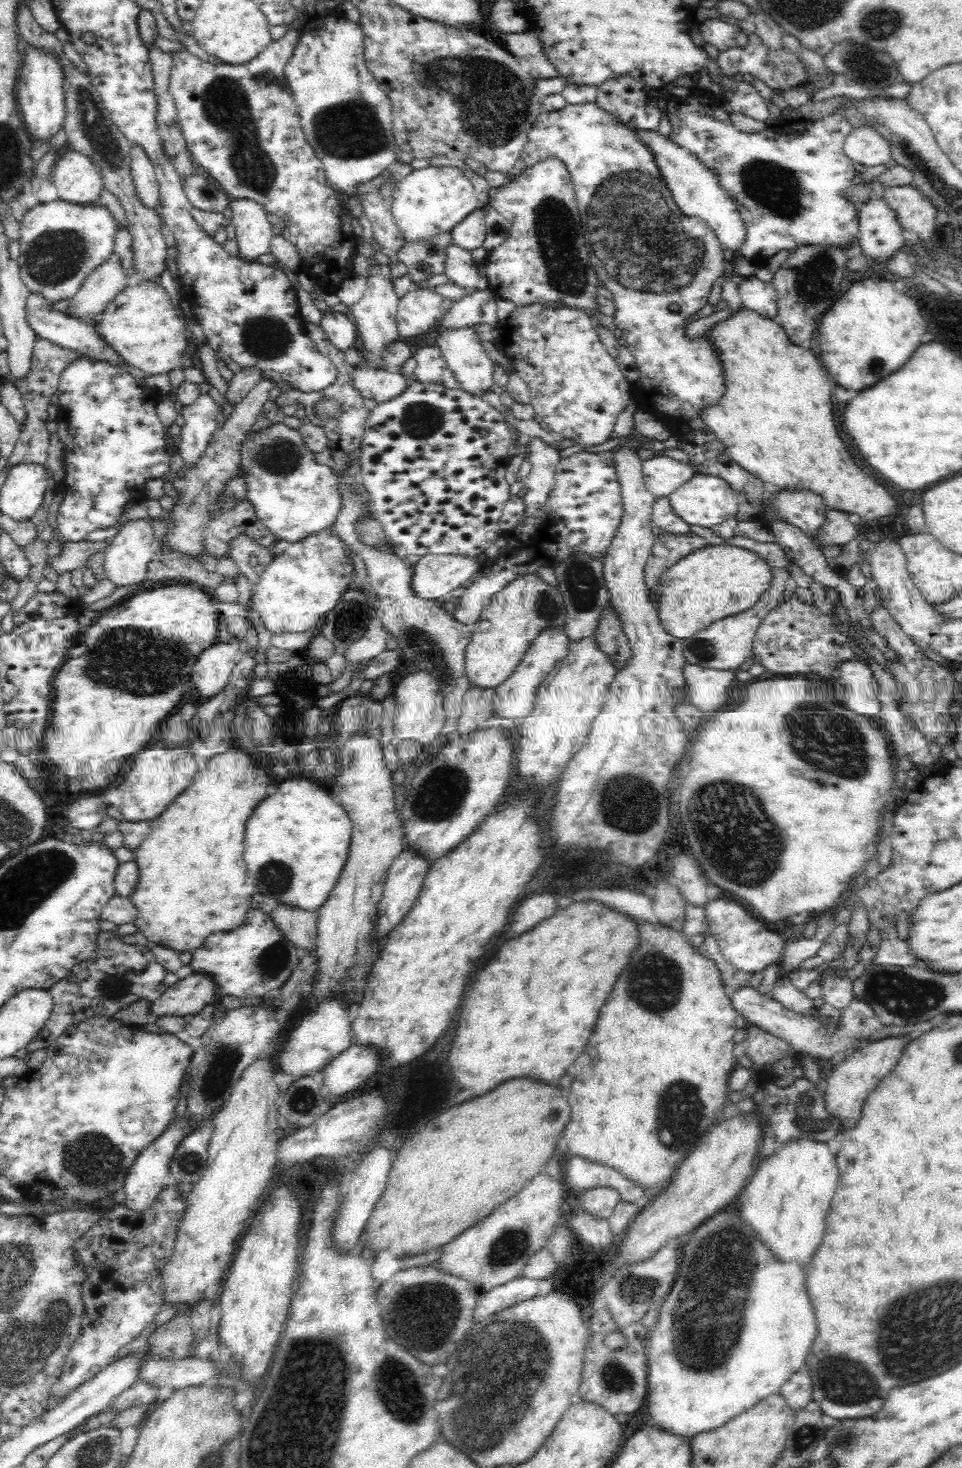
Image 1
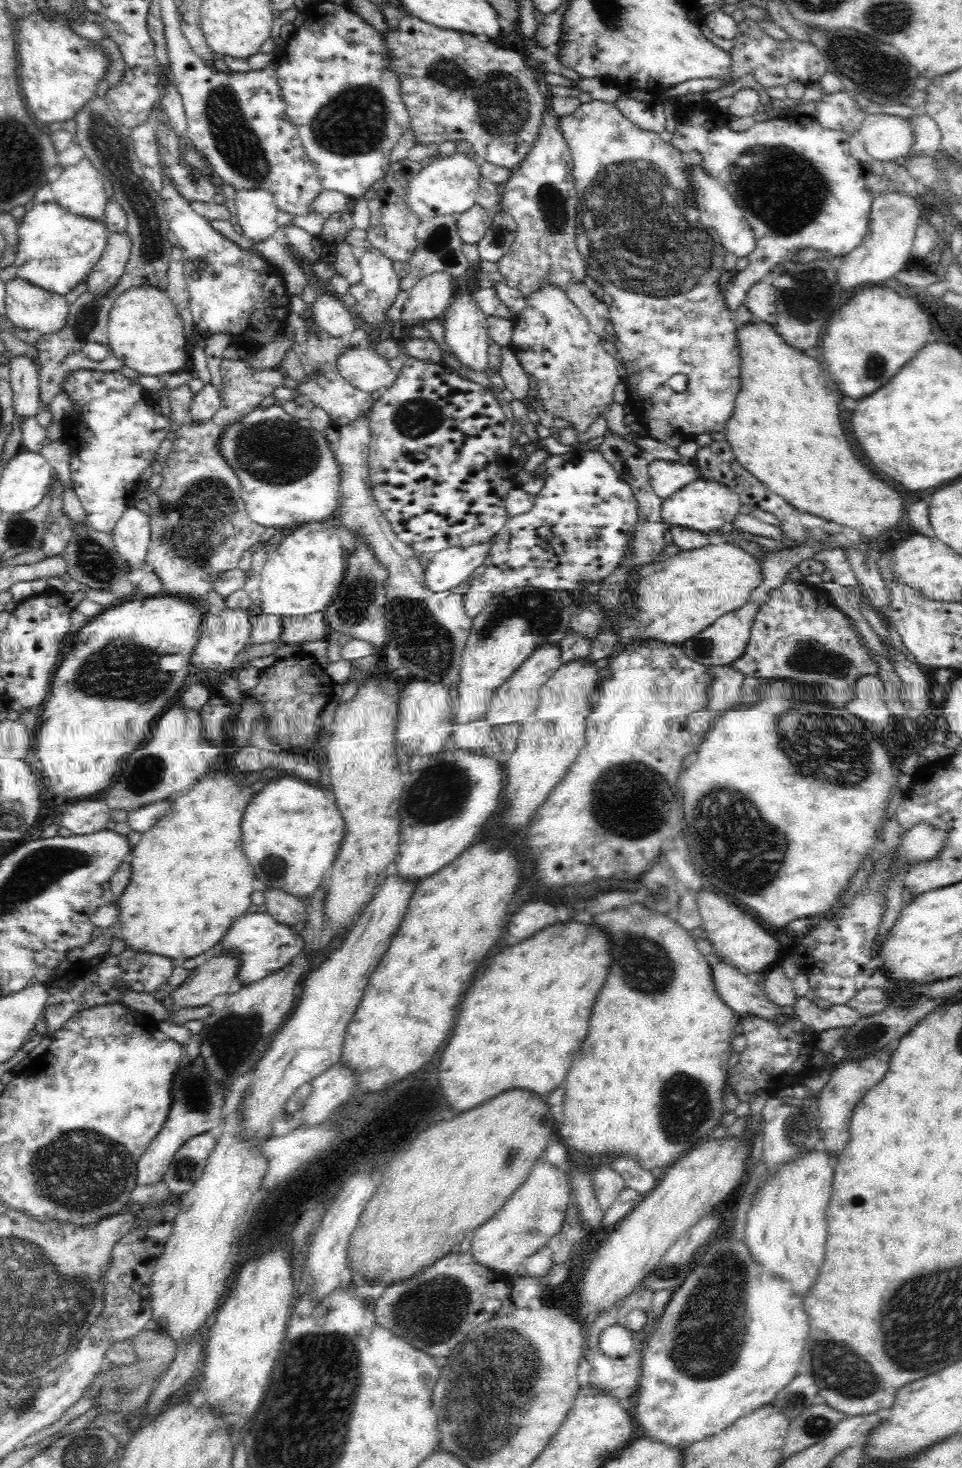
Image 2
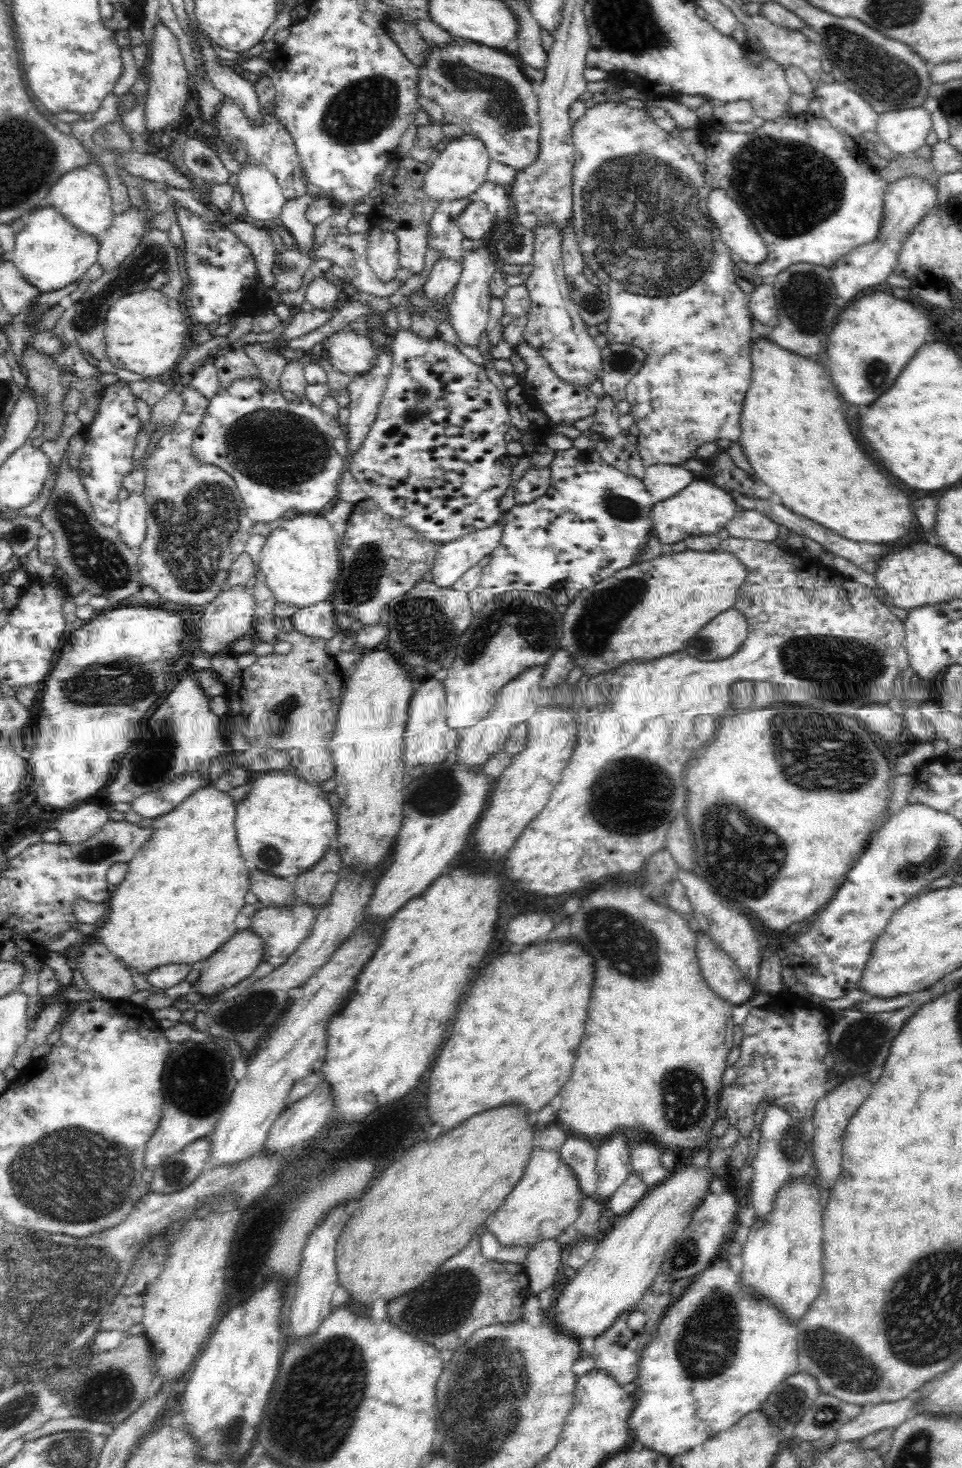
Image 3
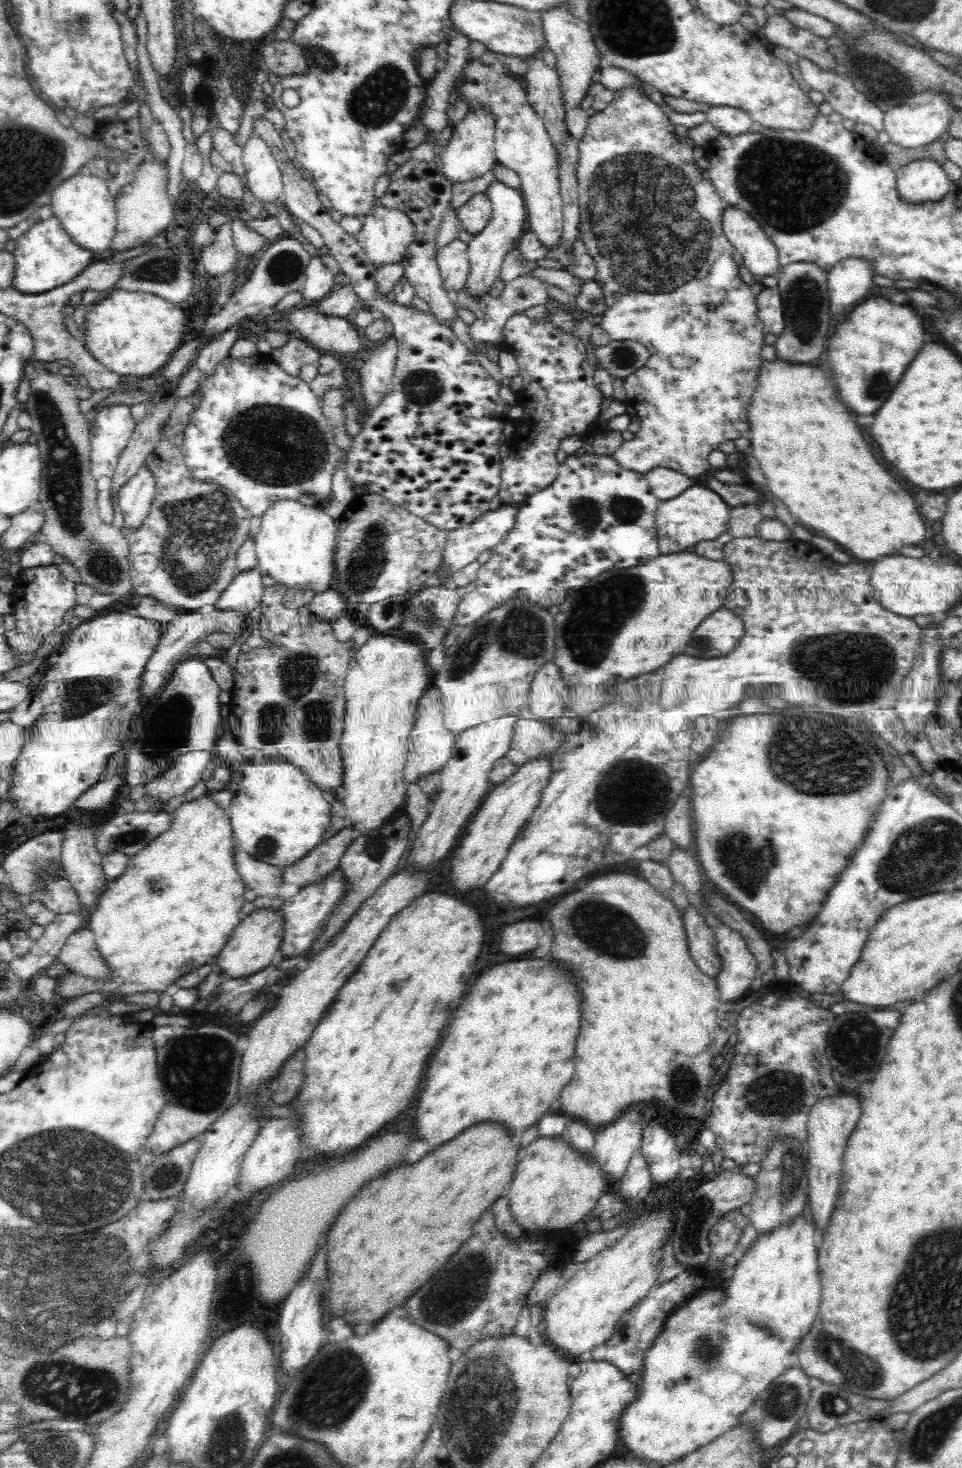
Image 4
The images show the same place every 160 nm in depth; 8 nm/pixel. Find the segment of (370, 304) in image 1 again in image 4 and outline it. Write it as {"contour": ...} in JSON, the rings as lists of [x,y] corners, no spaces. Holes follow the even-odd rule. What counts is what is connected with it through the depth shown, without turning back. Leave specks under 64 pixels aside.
{"contour":[[[380,204],[362,220],[363,228],[356,240],[371,263],[377,268],[401,263],[406,248],[415,240],[412,221],[402,210],[388,210]]]}

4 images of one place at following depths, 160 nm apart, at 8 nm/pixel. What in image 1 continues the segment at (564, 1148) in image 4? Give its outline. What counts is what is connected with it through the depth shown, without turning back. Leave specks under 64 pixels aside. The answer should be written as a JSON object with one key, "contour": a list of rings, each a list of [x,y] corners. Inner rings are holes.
{"contour":[[[542,1171],[521,1192],[500,1204],[490,1216],[440,1248],[440,1256],[432,1265],[467,1280],[471,1286],[479,1288],[480,1293],[490,1292],[492,1288],[520,1277],[528,1258],[545,1249],[546,1242],[553,1236],[566,1198],[563,1182]]]}

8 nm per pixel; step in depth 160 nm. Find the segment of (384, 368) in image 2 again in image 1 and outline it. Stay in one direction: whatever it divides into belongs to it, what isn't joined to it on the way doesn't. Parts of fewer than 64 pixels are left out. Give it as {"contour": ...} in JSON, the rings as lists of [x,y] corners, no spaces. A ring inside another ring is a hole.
{"contour":[[[360,366],[351,368],[350,377],[364,399],[371,398],[378,404],[402,394],[408,380],[408,376],[400,372],[379,368],[360,369]]]}

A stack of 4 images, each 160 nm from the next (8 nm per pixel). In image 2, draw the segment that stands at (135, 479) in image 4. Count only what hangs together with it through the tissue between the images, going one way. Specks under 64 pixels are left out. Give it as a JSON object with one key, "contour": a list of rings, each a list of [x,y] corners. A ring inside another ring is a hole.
{"contour":[[[130,505],[116,523],[111,536],[116,552],[121,554],[129,570],[136,572],[142,568],[151,542],[150,517]]]}

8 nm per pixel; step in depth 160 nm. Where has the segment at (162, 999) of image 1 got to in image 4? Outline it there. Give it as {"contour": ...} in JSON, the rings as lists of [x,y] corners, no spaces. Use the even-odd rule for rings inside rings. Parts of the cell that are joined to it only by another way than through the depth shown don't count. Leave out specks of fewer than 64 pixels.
{"contour":[[[269,902],[264,908],[255,910],[244,916],[240,924],[236,925],[230,940],[216,956],[216,964],[221,974],[228,978],[244,978],[250,974],[256,974],[266,968],[278,958],[279,946],[283,937],[283,916],[279,902]]]}

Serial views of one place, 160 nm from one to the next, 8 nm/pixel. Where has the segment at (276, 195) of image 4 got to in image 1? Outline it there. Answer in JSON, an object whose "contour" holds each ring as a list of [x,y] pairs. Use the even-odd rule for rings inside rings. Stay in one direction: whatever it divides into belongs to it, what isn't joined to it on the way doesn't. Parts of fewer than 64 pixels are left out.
{"contour":[[[233,199],[229,203],[232,209],[231,224],[236,228],[236,242],[240,251],[240,261],[255,262],[260,256],[269,251],[272,237],[278,232],[278,229],[268,223],[268,216],[264,207],[254,200]]]}

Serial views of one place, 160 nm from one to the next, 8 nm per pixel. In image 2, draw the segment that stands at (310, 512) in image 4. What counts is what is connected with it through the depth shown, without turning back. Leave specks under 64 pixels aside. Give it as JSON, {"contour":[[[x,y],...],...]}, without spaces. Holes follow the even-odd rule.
{"contour":[[[333,520],[302,524],[286,531],[282,543],[267,553],[259,588],[260,612],[282,618],[323,612],[341,588],[347,556]]]}

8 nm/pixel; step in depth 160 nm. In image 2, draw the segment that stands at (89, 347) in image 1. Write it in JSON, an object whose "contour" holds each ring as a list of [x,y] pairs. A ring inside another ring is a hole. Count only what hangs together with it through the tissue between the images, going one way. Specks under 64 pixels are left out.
{"contour":[[[20,277],[6,283],[7,317],[16,326],[54,334],[66,326],[69,306],[65,296],[44,291]]]}

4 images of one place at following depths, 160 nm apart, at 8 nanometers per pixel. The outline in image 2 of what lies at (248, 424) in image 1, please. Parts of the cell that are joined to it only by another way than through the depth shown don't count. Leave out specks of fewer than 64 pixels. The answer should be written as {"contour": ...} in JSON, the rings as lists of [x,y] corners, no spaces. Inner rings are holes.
{"contour":[[[223,359],[221,362],[222,385],[220,398],[222,406],[210,420],[202,424],[194,424],[189,418],[175,432],[175,440],[167,454],[167,467],[162,468],[163,481],[161,485],[147,498],[149,504],[151,542],[148,546],[145,566],[154,570],[158,580],[162,581],[163,592],[173,597],[186,597],[186,600],[198,601],[202,596],[214,590],[215,578],[227,570],[238,568],[244,550],[266,542],[274,534],[274,527],[256,524],[247,513],[242,501],[242,490],[238,475],[228,465],[224,455],[220,453],[218,440],[226,432],[226,428],[240,420],[242,416],[250,414],[260,402],[270,396],[275,388],[283,386],[285,373],[281,368],[256,370],[248,367],[242,359]]]}

